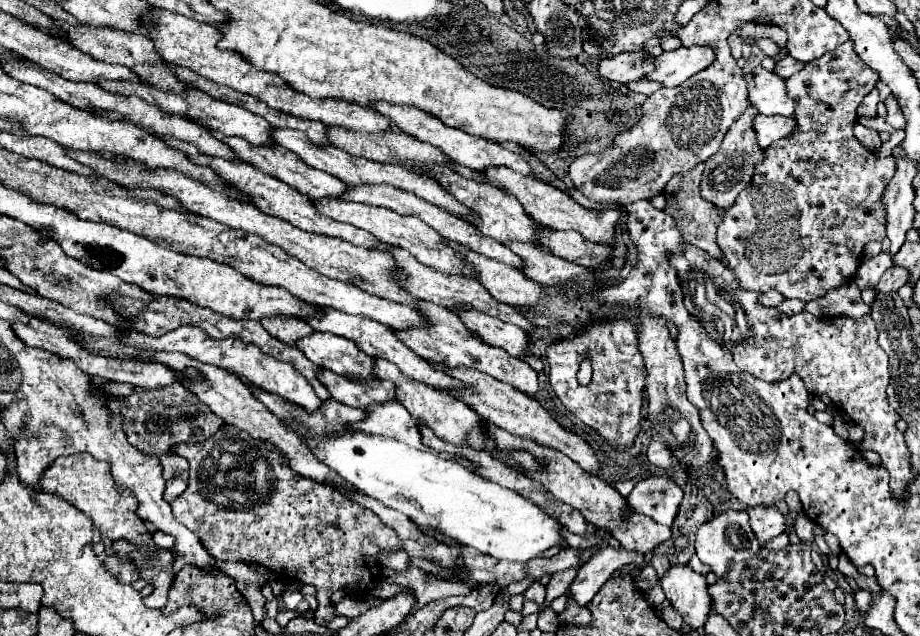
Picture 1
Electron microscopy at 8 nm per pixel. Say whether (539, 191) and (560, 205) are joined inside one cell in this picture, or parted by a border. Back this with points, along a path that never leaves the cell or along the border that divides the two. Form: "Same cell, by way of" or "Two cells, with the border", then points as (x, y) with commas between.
Same cell, by way of (548, 199)

